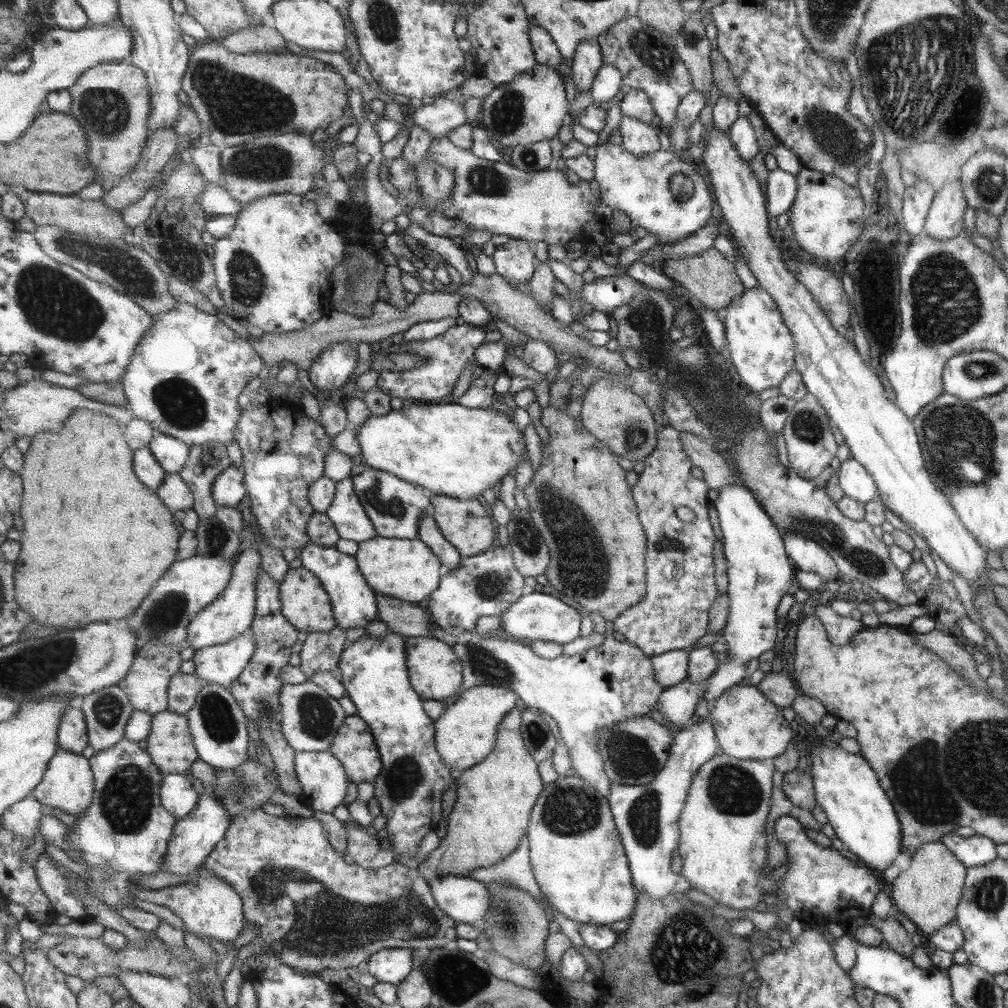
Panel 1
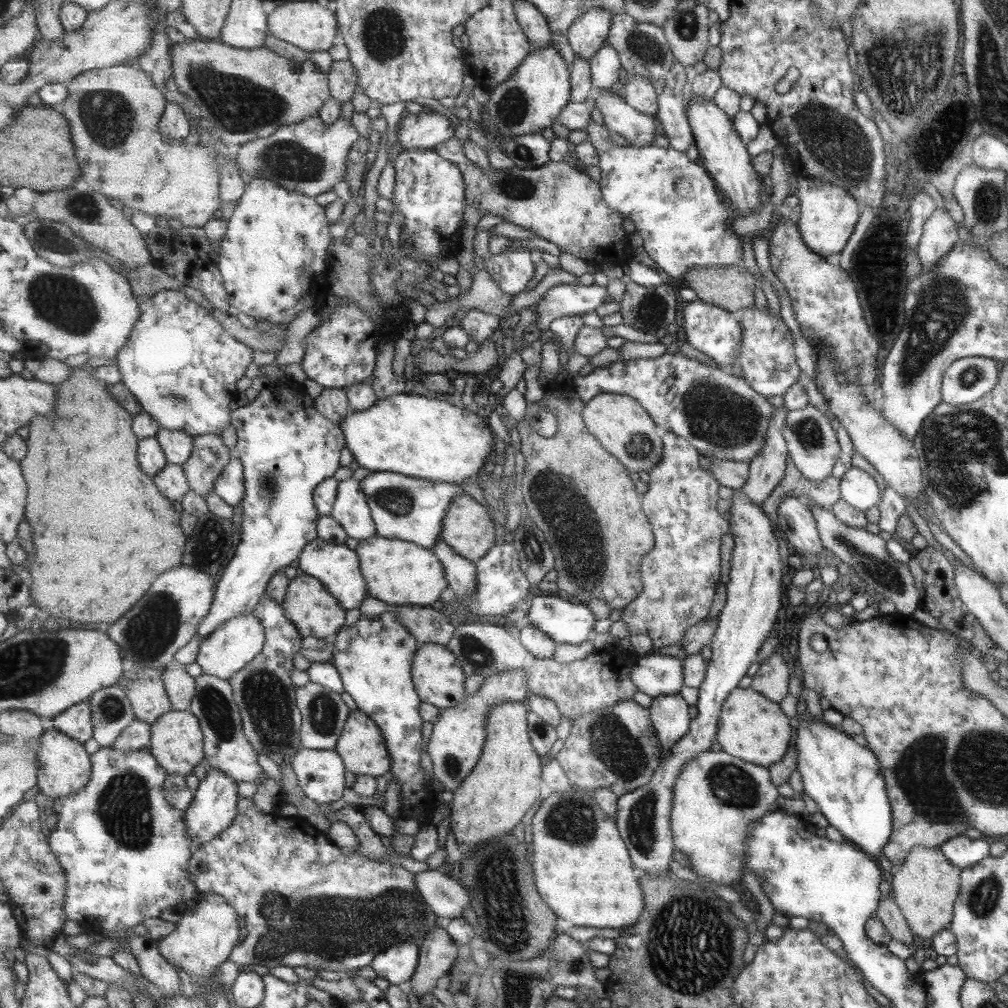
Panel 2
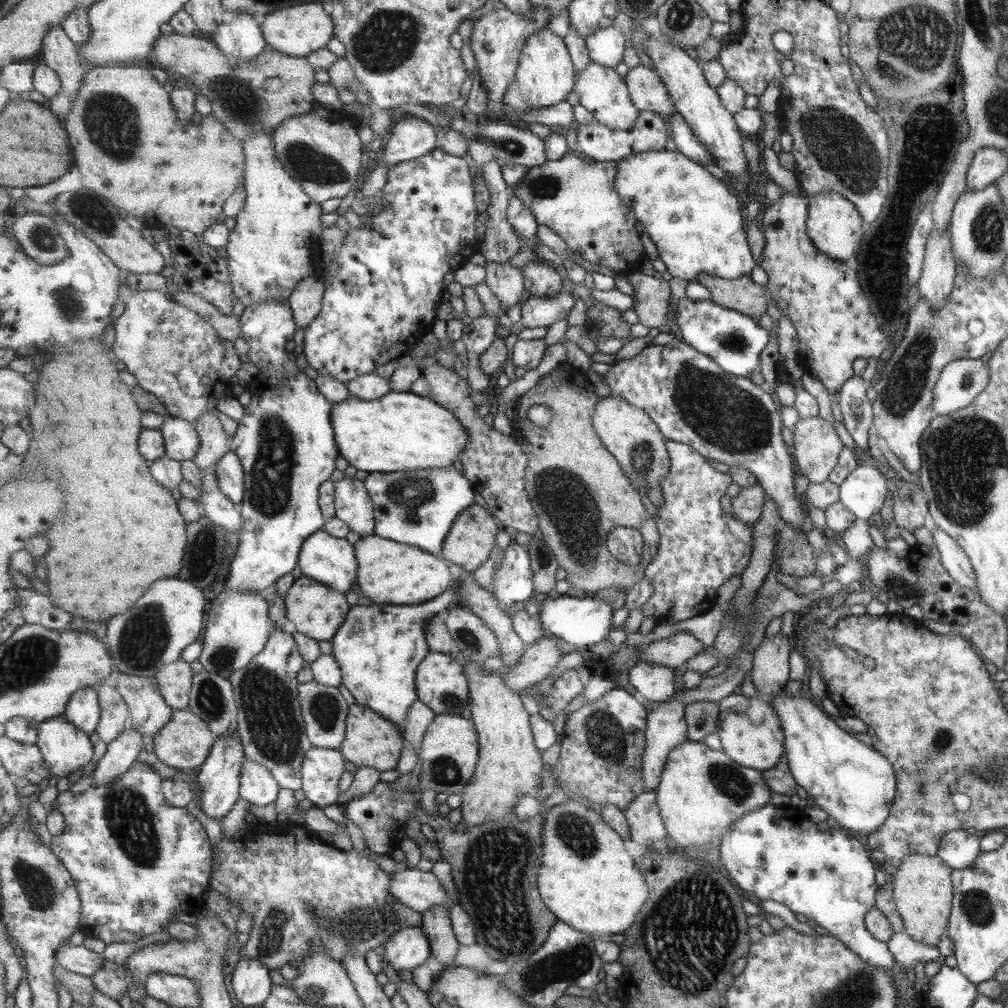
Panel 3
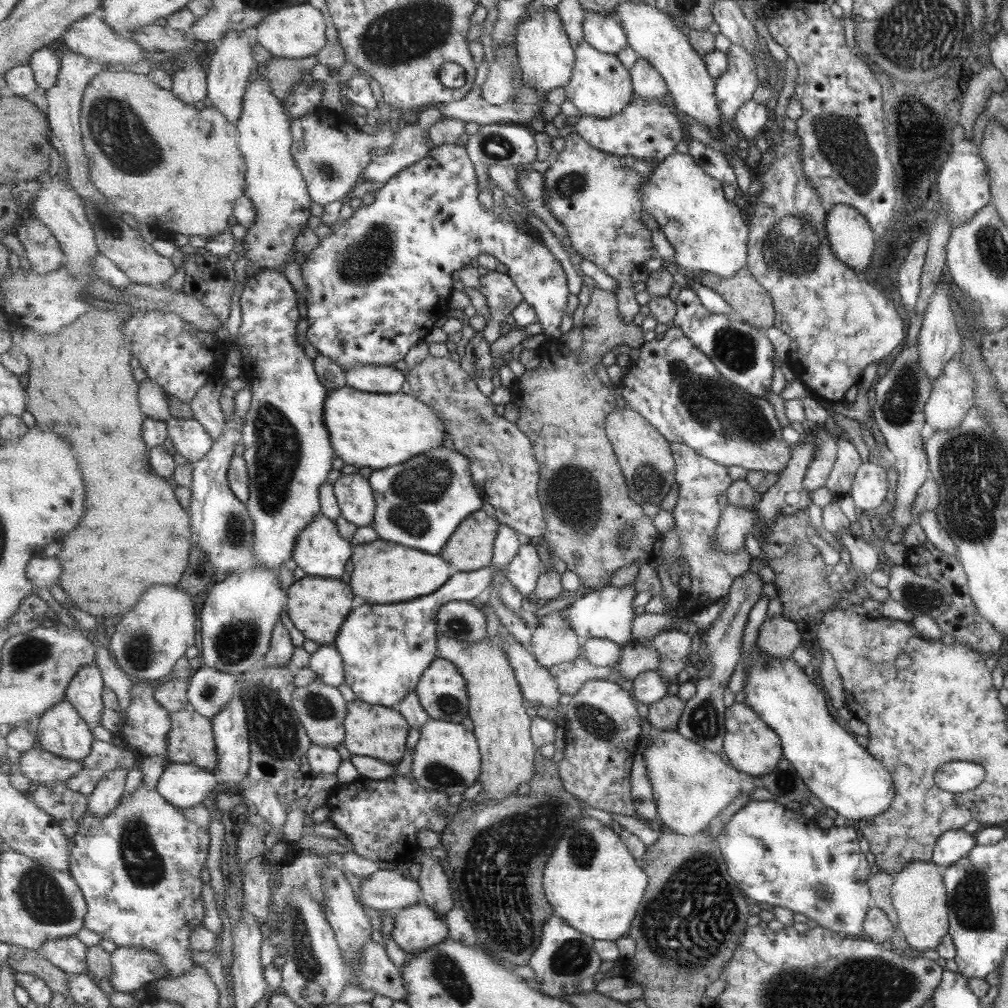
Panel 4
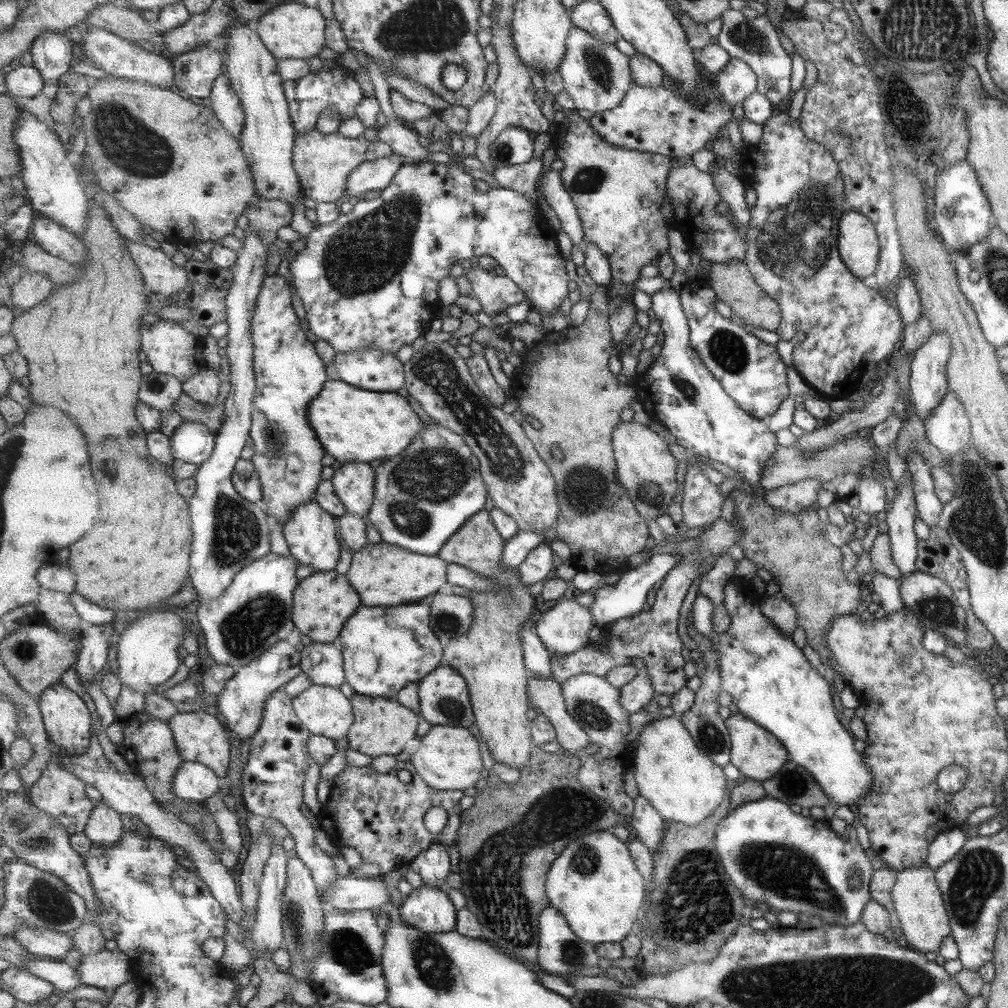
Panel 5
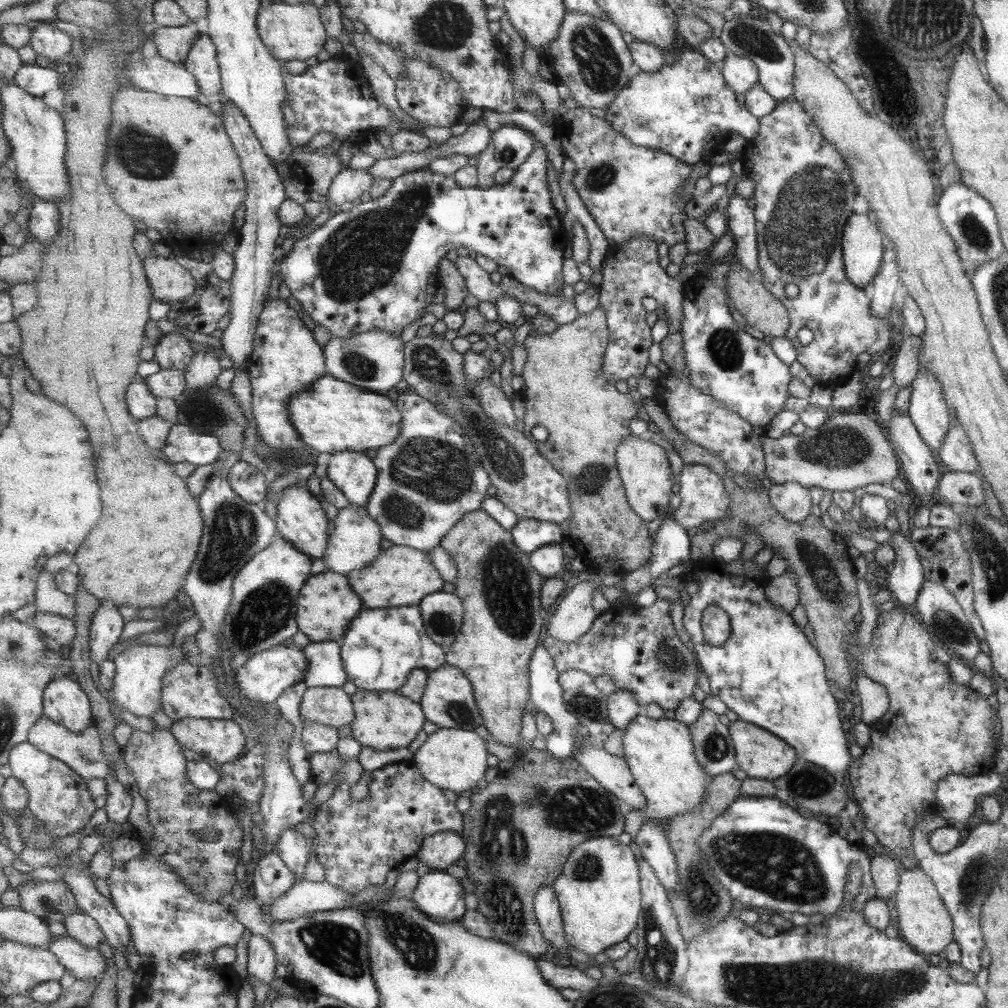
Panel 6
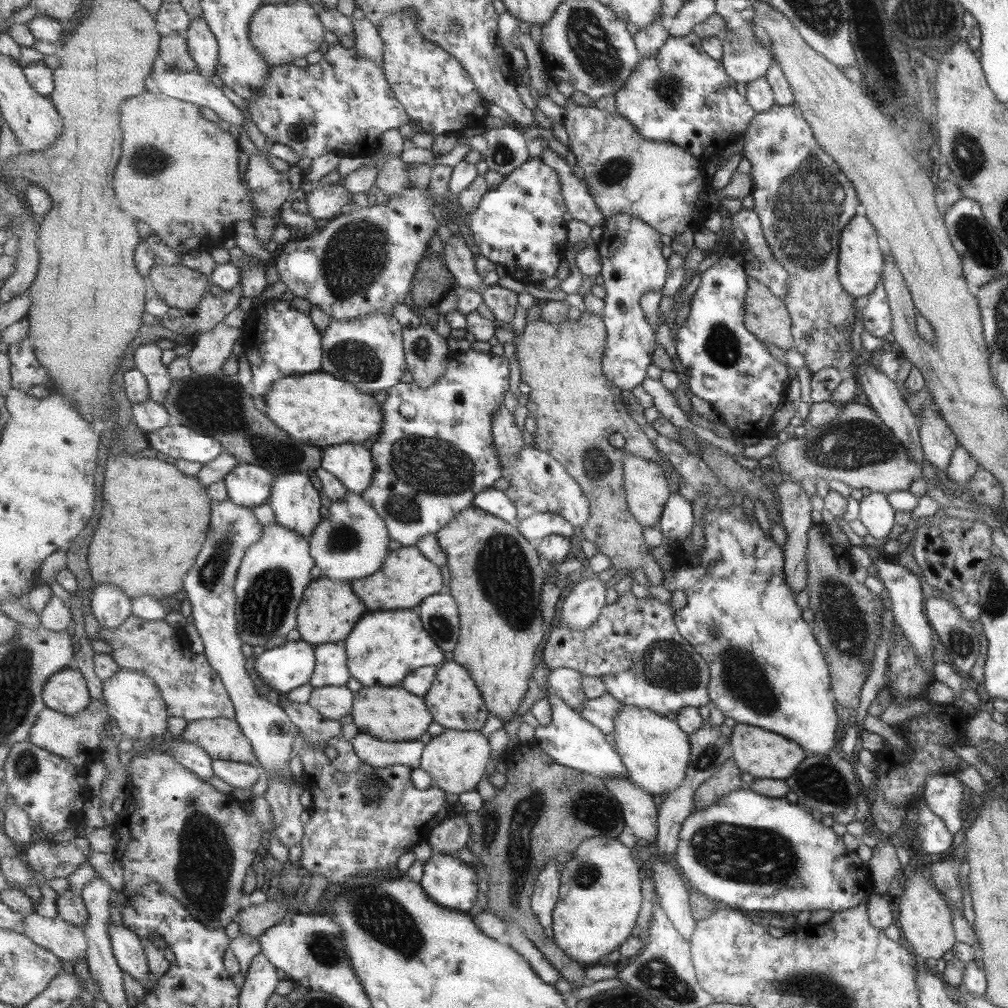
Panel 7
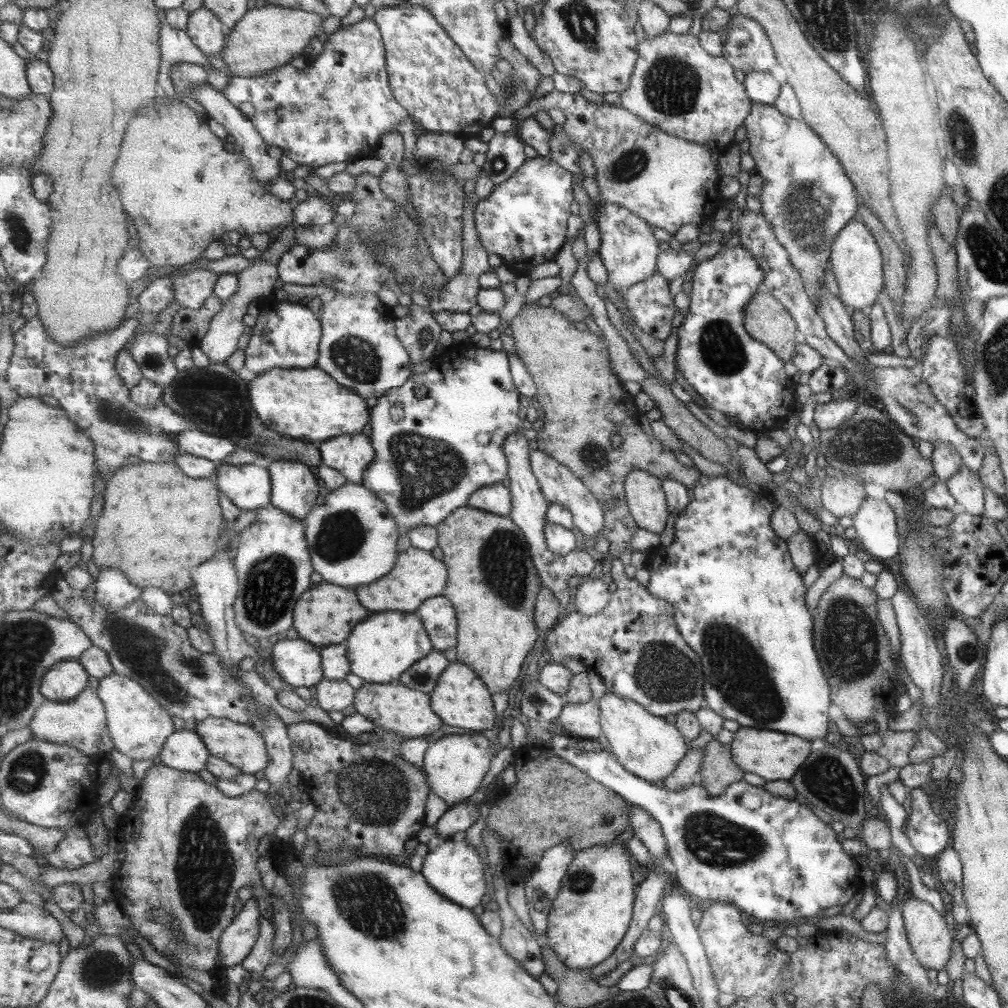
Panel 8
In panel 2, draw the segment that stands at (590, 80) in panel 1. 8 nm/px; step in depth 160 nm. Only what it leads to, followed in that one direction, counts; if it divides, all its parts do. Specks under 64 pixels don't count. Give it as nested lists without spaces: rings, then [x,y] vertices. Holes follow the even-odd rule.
[[[594,6],[585,16],[573,23],[567,39],[575,56],[590,61],[606,45],[612,18],[606,8]]]

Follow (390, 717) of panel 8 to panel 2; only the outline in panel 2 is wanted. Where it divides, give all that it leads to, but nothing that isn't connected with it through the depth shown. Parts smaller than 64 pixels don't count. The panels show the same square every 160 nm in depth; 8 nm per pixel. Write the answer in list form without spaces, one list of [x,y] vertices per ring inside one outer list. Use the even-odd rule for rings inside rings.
[[[359,710],[349,715],[345,730],[338,740],[336,751],[342,756],[346,768],[356,776],[359,774],[370,774],[375,777],[389,775],[392,769],[392,756],[381,729],[368,714]]]

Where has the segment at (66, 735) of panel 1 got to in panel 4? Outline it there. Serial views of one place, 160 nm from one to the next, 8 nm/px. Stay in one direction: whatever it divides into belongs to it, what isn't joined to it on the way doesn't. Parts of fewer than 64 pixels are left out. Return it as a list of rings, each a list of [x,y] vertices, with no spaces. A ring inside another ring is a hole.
[[[97,662],[81,670],[69,685],[66,698],[91,727],[101,722],[105,686],[104,676]]]

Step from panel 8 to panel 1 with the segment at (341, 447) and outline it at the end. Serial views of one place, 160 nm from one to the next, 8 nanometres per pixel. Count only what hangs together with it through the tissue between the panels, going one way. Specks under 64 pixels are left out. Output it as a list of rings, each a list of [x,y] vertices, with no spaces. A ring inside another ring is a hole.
[[[351,477],[337,483],[335,502],[326,513],[336,525],[340,537],[345,540],[360,544],[378,535],[373,521],[357,496]]]

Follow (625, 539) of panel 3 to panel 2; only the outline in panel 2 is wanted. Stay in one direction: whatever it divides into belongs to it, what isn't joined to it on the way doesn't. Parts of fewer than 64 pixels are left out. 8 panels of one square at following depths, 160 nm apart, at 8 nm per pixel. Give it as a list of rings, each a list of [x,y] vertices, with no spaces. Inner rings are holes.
[[[661,431],[661,440],[663,460],[647,472],[647,488],[641,495],[641,509],[652,524],[656,547],[644,557],[642,564],[644,592],[621,612],[630,634],[646,634],[652,639],[654,648],[681,645],[688,630],[712,613],[713,592],[719,580],[719,538],[723,534],[729,535],[728,521],[721,520],[715,512],[719,483],[710,469],[699,466],[703,457],[700,450],[685,437],[671,431]]]

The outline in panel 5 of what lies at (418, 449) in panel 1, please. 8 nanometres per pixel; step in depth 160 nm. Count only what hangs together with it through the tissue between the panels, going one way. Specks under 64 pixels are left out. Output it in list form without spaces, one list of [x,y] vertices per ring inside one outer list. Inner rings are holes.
[[[342,380],[325,384],[323,392],[310,404],[309,420],[325,452],[341,464],[385,462],[399,457],[426,427],[409,400],[397,392],[372,392]]]

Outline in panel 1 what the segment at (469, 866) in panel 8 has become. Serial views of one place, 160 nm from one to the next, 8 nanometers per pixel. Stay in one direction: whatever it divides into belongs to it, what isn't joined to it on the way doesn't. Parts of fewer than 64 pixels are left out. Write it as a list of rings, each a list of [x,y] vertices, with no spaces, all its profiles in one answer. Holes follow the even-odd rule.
[[[409,948],[380,950],[367,961],[369,972],[377,981],[399,985],[414,971],[414,955]]]

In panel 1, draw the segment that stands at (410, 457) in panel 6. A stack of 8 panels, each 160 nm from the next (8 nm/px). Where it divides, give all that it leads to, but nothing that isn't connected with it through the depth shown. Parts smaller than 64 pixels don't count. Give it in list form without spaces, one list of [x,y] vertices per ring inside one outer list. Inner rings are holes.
[[[366,467],[366,470],[358,475],[352,476],[351,479],[354,482],[357,496],[360,497],[361,504],[364,505],[364,509],[368,512],[369,518],[373,521],[379,536],[390,539],[398,538],[409,540],[420,538],[418,529],[420,527],[420,518],[425,513],[428,515],[432,513],[433,492],[416,484],[411,484],[406,480],[401,480],[399,476],[395,476],[393,473],[373,467]]]

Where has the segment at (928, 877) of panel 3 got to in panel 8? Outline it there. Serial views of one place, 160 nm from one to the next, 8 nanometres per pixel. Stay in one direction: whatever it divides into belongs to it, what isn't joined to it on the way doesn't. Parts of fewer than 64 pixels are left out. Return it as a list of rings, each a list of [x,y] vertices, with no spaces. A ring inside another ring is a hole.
[[[913,897],[905,899],[900,913],[904,919],[907,942],[915,958],[926,969],[932,968],[936,971],[943,969],[944,964],[948,962],[949,954],[952,954],[952,950],[949,950],[952,948],[951,940],[956,940],[956,938],[951,938],[951,930],[947,928],[945,920],[929,906],[929,903]]]

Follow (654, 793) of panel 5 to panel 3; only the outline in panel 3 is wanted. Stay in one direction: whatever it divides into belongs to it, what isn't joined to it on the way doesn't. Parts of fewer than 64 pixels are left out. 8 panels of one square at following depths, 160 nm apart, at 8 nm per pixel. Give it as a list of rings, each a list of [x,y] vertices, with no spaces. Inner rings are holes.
[[[687,741],[670,754],[657,790],[657,804],[672,845],[705,846],[718,842],[725,831],[747,812],[765,807],[771,792],[762,771],[738,765],[723,751],[714,751],[703,741]]]

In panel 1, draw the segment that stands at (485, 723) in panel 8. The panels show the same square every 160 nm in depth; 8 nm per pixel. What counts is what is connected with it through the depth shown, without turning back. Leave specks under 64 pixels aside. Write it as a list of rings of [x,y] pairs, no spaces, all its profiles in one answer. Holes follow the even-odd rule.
[[[432,636],[406,637],[407,664],[413,688],[424,700],[445,700],[463,690],[464,662],[452,645]]]

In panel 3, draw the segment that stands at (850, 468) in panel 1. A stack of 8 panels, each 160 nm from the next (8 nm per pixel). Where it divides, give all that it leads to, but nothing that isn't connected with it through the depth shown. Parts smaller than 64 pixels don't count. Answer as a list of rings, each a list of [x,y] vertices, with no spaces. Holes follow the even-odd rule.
[[[857,465],[838,486],[838,501],[856,519],[867,521],[885,500],[885,478],[871,465]]]

